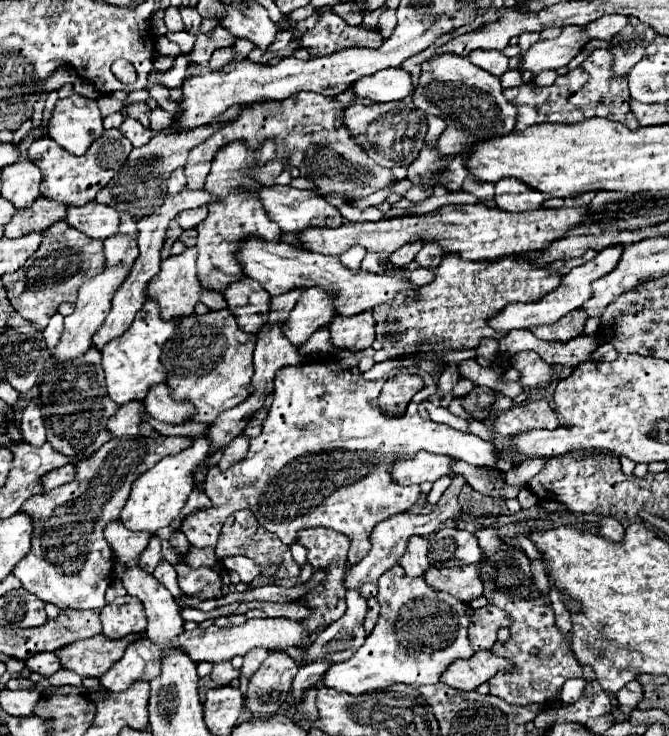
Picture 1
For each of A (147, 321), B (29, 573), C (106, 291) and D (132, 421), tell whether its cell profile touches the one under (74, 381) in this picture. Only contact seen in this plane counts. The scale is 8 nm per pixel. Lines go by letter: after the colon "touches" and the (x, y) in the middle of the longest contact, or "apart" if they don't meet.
A: touches (105, 382)
B: touches (95, 452)
C: touches (74, 357)
D: touches (107, 420)

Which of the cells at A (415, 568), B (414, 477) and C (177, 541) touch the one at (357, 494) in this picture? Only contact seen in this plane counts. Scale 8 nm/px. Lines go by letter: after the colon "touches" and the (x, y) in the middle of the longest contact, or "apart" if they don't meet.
A: apart
B: touches (409, 456)
C: touches (185, 536)

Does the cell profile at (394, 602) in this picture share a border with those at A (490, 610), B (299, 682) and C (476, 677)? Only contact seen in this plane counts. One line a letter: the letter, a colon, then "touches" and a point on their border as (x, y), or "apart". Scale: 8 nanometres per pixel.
A: touches (467, 631)
B: touches (326, 670)
C: touches (453, 662)

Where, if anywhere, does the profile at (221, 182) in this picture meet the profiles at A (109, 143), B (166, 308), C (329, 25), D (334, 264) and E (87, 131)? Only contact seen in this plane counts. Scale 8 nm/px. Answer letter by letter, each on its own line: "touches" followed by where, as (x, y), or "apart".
A: apart
B: touches (197, 268)
C: apart
D: touches (240, 247)
E: apart

